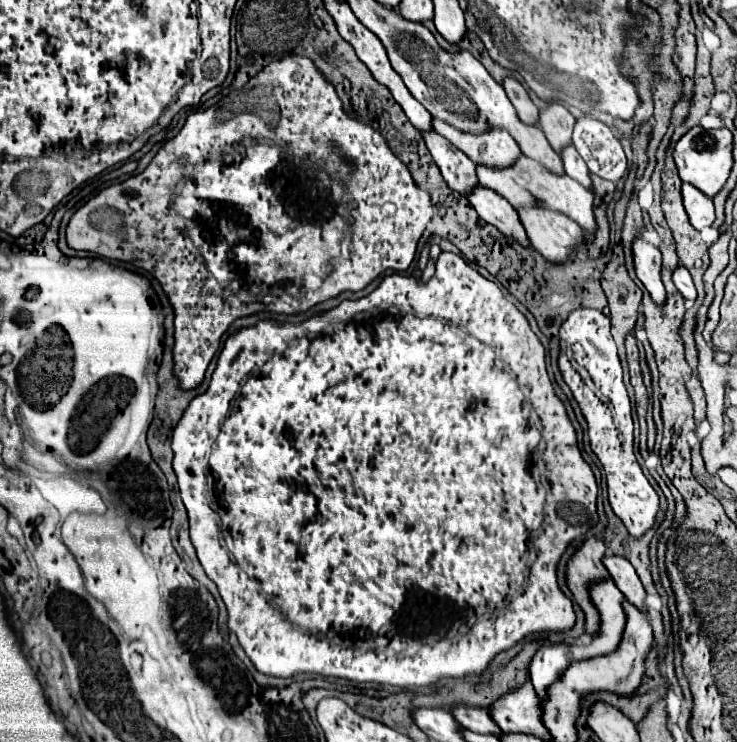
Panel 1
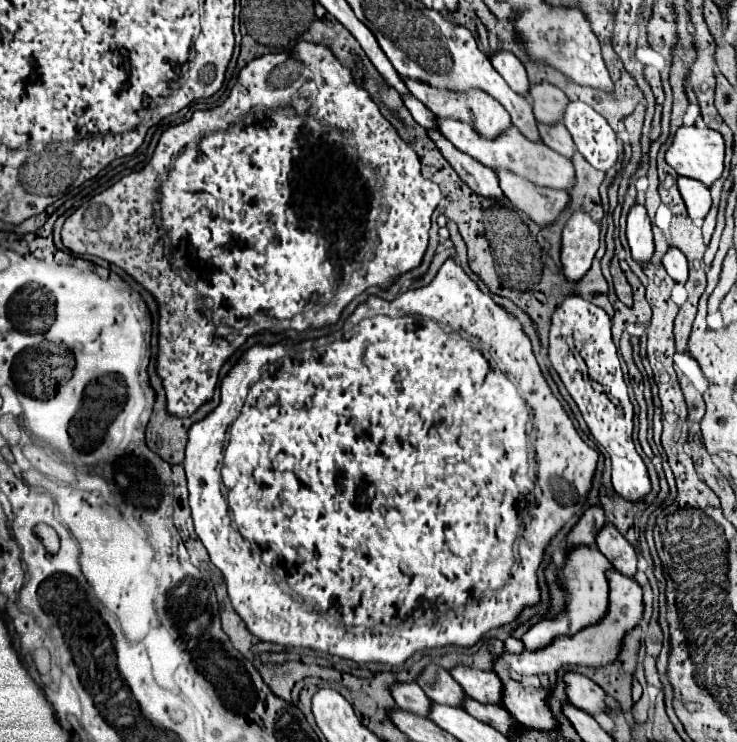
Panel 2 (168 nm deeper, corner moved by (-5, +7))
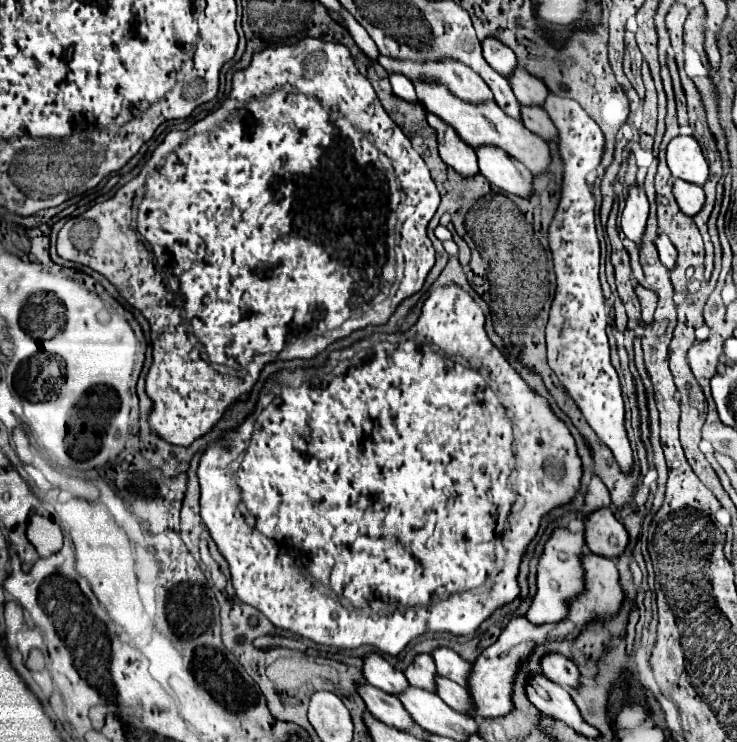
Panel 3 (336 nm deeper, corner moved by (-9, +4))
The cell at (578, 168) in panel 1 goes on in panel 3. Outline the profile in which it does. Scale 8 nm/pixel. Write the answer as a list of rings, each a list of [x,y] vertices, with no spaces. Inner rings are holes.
[[[522,106],[522,122],[530,132],[542,136],[546,142],[558,142],[558,128],[540,106]]]

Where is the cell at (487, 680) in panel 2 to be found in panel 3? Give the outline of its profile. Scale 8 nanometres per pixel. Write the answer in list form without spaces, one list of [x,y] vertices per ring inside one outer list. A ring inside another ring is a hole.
[[[438,648],[432,652],[432,658],[436,662],[436,670],[440,676],[454,680],[456,684],[468,688],[468,674],[472,672],[472,664],[460,658],[450,648]]]

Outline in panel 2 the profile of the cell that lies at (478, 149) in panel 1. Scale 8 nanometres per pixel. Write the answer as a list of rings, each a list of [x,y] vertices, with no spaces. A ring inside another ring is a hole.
[[[404,77],[404,85],[408,85],[410,93],[414,97],[418,97],[436,117],[450,117],[450,119],[458,119],[458,121],[466,121],[472,127],[478,129],[480,135],[484,137],[498,137],[506,127],[512,125],[508,111],[488,93],[484,93],[482,89],[468,89],[464,93],[452,93],[450,89],[436,89],[428,83],[422,81],[412,81],[410,77]]]

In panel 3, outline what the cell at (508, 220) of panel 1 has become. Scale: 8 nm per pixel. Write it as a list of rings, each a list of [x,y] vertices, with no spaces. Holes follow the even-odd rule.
[[[428,112],[428,124],[436,130],[438,136],[438,150],[440,150],[440,158],[454,168],[460,176],[470,178],[470,176],[478,176],[478,160],[476,160],[476,152],[472,148],[468,148],[454,132],[452,128],[448,128],[448,124],[444,124],[438,116],[432,116]]]

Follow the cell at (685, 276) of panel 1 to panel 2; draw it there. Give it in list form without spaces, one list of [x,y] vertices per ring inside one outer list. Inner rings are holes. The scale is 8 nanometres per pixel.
[[[668,247],[666,257],[662,259],[662,265],[678,283],[688,281],[688,261],[676,247]]]

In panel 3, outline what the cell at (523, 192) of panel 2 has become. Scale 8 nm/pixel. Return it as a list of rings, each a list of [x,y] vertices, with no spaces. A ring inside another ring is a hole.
[[[478,148],[476,156],[480,164],[480,174],[488,178],[488,182],[492,182],[496,188],[520,198],[530,198],[534,194],[532,174],[528,172],[528,168],[524,168],[524,164],[520,164],[506,152],[500,152],[500,148]]]

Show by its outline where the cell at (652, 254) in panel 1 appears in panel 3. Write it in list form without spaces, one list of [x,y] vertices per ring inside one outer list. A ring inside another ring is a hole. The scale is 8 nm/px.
[[[632,188],[628,192],[628,198],[626,198],[626,206],[624,206],[624,212],[620,218],[620,226],[622,226],[622,232],[626,234],[626,238],[638,246],[642,244],[642,238],[646,232],[648,208],[650,208],[650,204],[648,204],[646,194],[638,188]]]

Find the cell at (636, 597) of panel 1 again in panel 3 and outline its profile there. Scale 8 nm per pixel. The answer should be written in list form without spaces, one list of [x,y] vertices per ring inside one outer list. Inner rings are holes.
[[[600,508],[584,520],[586,546],[604,558],[616,560],[628,546],[628,532],[620,520],[614,518],[610,508]]]

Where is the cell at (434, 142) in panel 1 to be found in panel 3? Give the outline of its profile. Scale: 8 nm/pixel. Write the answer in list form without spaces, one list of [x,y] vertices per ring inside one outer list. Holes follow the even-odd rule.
[[[400,74],[390,76],[390,84],[392,84],[392,90],[394,90],[396,96],[400,96],[402,100],[408,100],[410,104],[418,104],[418,96],[416,96],[414,84],[408,82],[404,76],[400,76]]]

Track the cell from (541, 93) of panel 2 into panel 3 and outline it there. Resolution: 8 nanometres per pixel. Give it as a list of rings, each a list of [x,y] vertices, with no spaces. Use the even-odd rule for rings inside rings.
[[[520,66],[512,74],[510,84],[512,84],[512,90],[514,90],[514,94],[516,94],[516,98],[520,100],[522,106],[544,106],[544,102],[550,94],[550,90],[544,86],[542,80],[528,74]]]

